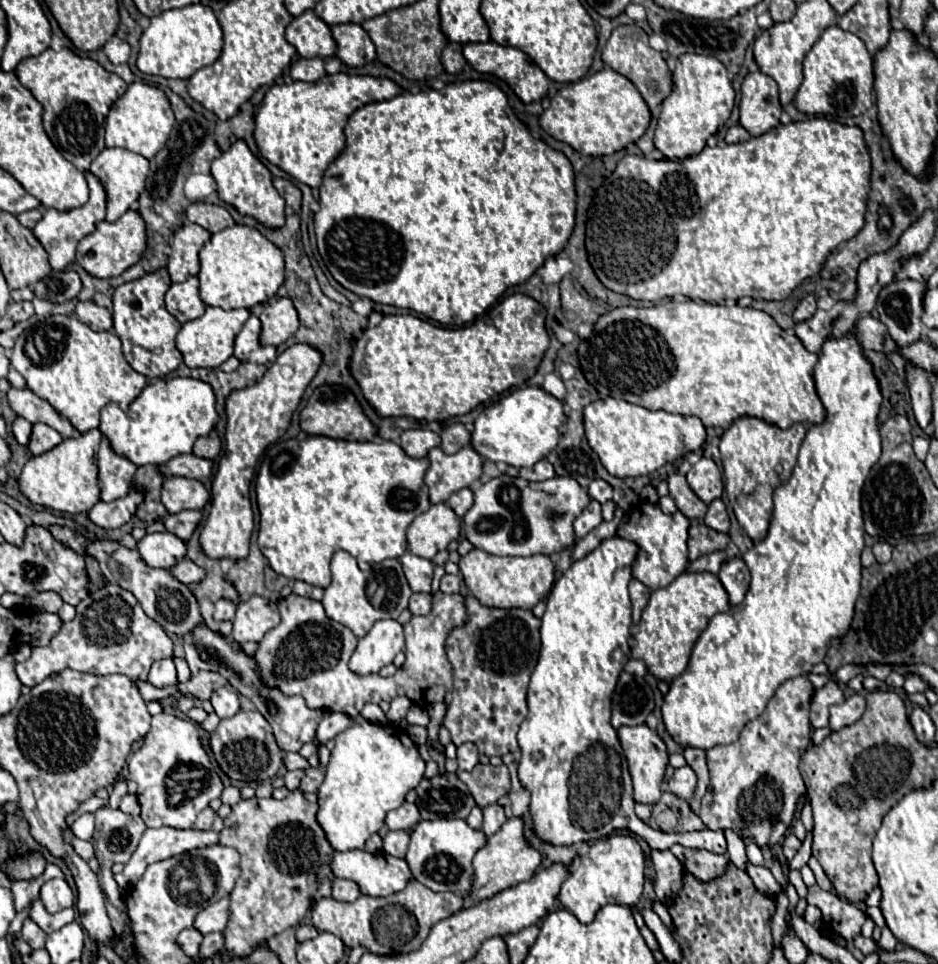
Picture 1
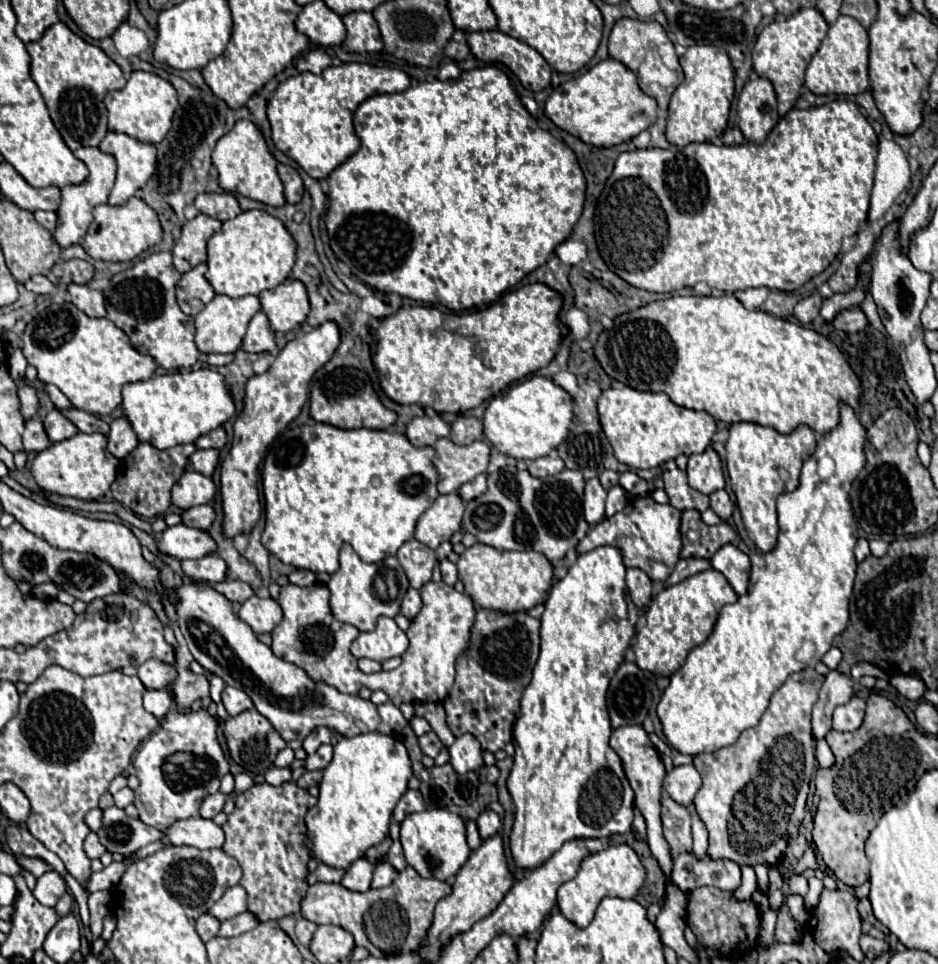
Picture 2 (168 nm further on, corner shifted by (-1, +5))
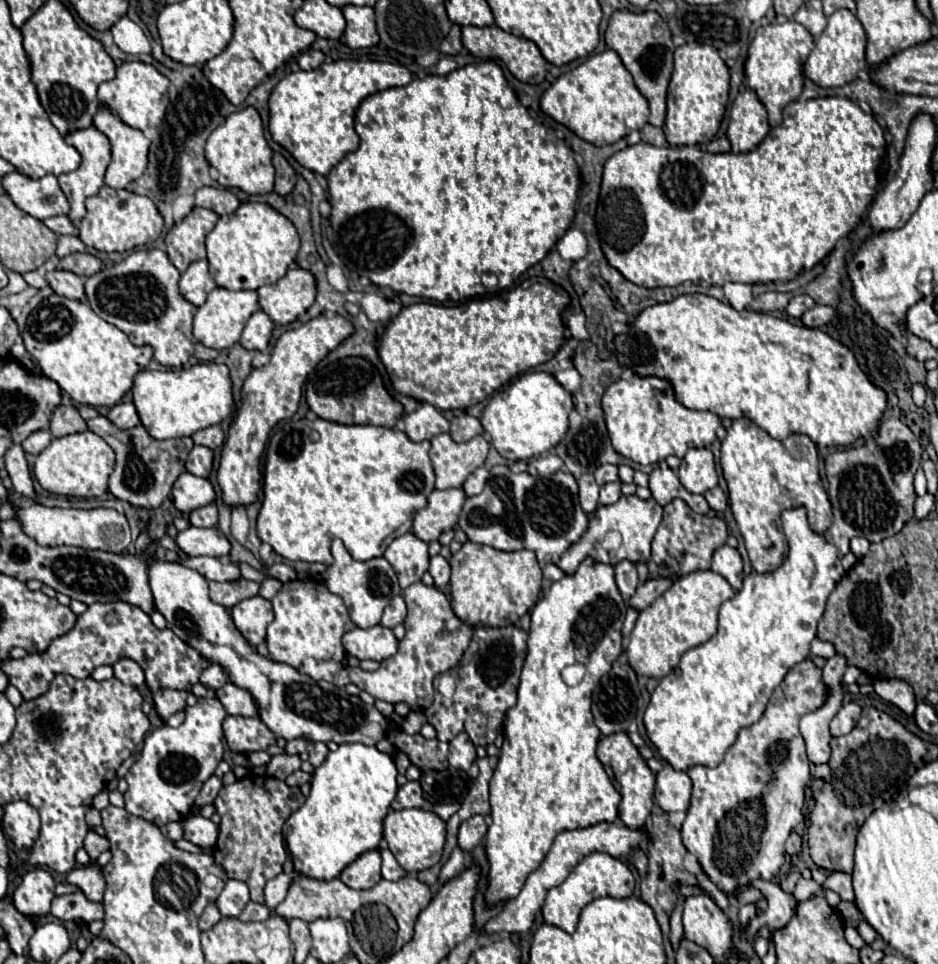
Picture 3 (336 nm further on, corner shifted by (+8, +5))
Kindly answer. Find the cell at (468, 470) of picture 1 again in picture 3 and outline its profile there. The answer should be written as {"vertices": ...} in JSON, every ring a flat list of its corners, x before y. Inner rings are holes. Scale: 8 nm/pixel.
{"vertices":[[447,433,431,439,431,463,437,475,435,489,461,487,465,477,487,459,489,443,477,435,467,443,455,443]]}

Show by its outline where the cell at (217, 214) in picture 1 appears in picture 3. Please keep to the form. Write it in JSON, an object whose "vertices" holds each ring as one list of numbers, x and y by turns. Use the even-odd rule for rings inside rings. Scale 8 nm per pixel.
{"vertices":[[201,187,195,191,195,207,205,207,217,215,229,215,239,207,239,199,223,187]]}

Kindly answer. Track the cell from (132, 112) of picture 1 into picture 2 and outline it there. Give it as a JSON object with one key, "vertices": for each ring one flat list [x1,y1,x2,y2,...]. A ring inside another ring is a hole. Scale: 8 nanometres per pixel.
{"vertices":[[134,71,126,87,120,91,108,93,104,103,108,109,110,131,126,133,144,143,160,143,172,125,172,117,178,107,178,97,176,97,176,89,172,87,172,83,162,79,160,75,154,75,148,71]]}

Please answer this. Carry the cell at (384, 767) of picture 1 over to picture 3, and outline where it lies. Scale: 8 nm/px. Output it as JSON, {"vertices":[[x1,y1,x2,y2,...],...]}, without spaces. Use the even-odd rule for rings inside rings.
{"vertices":[[341,743,337,751,329,753,323,765,313,771,307,801,287,819,287,847,301,863,299,873,331,881,361,853,377,849,383,839,383,819,397,789,395,761,375,745]]}

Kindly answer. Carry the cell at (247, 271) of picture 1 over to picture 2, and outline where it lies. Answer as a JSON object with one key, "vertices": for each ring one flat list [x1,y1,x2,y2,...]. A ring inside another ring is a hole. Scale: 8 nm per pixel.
{"vertices":[[262,209,242,211,238,217,224,221,222,229,208,241,208,273,216,293,228,297,260,295,266,289,278,287,292,273,296,261,296,243,288,229,276,217]]}

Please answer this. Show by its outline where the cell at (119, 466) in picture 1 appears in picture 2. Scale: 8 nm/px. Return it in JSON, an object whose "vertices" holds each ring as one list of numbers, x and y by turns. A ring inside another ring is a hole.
{"vertices":[[124,415,116,417,116,419,110,423,108,451,110,451,114,457,124,459,136,445,138,445,138,437,136,437,134,429,130,429,130,421,126,421]]}

